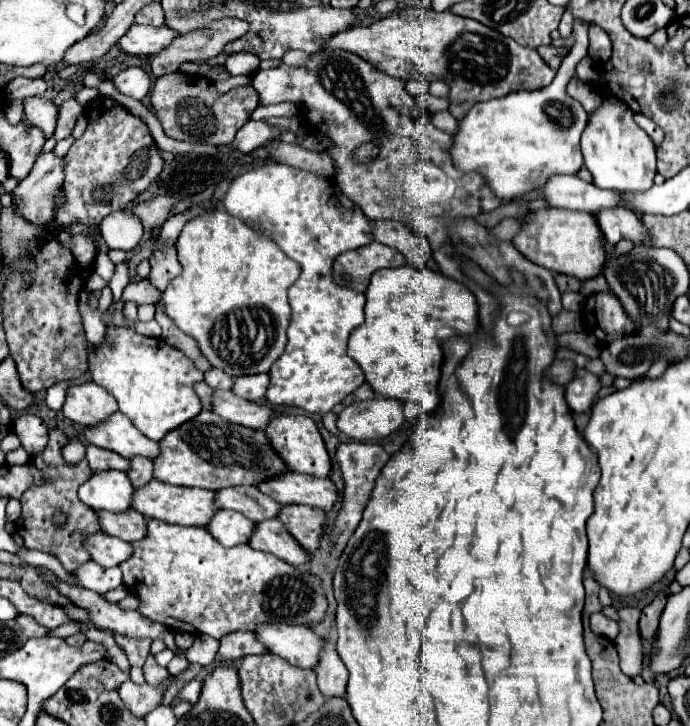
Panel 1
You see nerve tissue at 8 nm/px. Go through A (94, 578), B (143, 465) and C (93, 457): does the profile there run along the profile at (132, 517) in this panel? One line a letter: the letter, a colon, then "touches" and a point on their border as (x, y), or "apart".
A: apart
B: apart
C: apart

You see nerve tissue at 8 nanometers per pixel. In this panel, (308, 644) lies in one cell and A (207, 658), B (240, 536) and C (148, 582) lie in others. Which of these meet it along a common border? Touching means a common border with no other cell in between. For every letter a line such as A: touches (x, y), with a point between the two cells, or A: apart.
A: apart
B: apart
C: touches (281, 623)

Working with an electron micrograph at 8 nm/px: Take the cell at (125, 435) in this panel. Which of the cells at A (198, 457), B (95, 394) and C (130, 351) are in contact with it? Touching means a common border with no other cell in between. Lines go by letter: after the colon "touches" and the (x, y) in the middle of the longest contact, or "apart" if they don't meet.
A: touches (159, 452)
B: touches (101, 422)
C: touches (137, 428)

